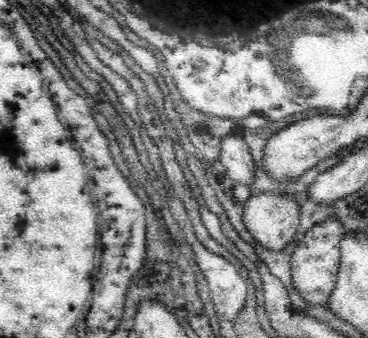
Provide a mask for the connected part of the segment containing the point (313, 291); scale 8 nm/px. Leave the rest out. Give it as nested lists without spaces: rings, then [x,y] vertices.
[[[335,218],[308,229],[302,243],[299,243],[289,259],[293,287],[305,303],[312,306],[327,307],[329,295],[336,285],[340,265],[339,243],[344,235],[341,223]]]

